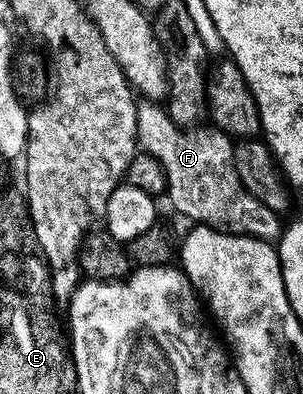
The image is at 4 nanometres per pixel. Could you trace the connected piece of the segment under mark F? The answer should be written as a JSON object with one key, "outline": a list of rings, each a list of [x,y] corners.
{"outline":[[[143,101],[137,106],[137,143],[146,154],[157,157],[157,161],[161,161],[161,169],[165,169],[165,177],[167,178],[167,189],[165,192],[166,198],[171,198],[171,203],[184,215],[187,219],[192,219],[190,222],[195,225],[206,225],[215,228],[216,231],[230,231],[232,235],[248,235],[254,239],[265,239],[268,241],[278,240],[281,234],[280,216],[273,209],[269,209],[265,205],[261,205],[261,201],[257,201],[247,192],[245,185],[241,185],[241,177],[235,168],[235,143],[230,135],[223,131],[219,131],[214,125],[196,125],[190,129],[178,127],[169,116],[166,110],[158,102]]]}

